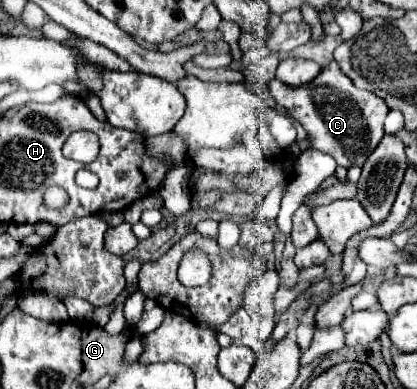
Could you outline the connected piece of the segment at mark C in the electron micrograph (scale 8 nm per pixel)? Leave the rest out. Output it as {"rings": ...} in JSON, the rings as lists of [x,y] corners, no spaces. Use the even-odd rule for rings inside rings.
{"rings":[[[335,61],[327,65],[311,85],[291,89],[285,87],[281,81],[273,79],[273,83],[269,83],[267,87],[273,99],[291,117],[295,117],[305,127],[305,131],[309,131],[313,147],[317,147],[323,153],[331,153],[339,167],[363,167],[365,159],[373,153],[373,149],[379,145],[383,137],[383,121],[389,113],[387,103],[379,95],[355,87],[353,81],[339,69]]]}

